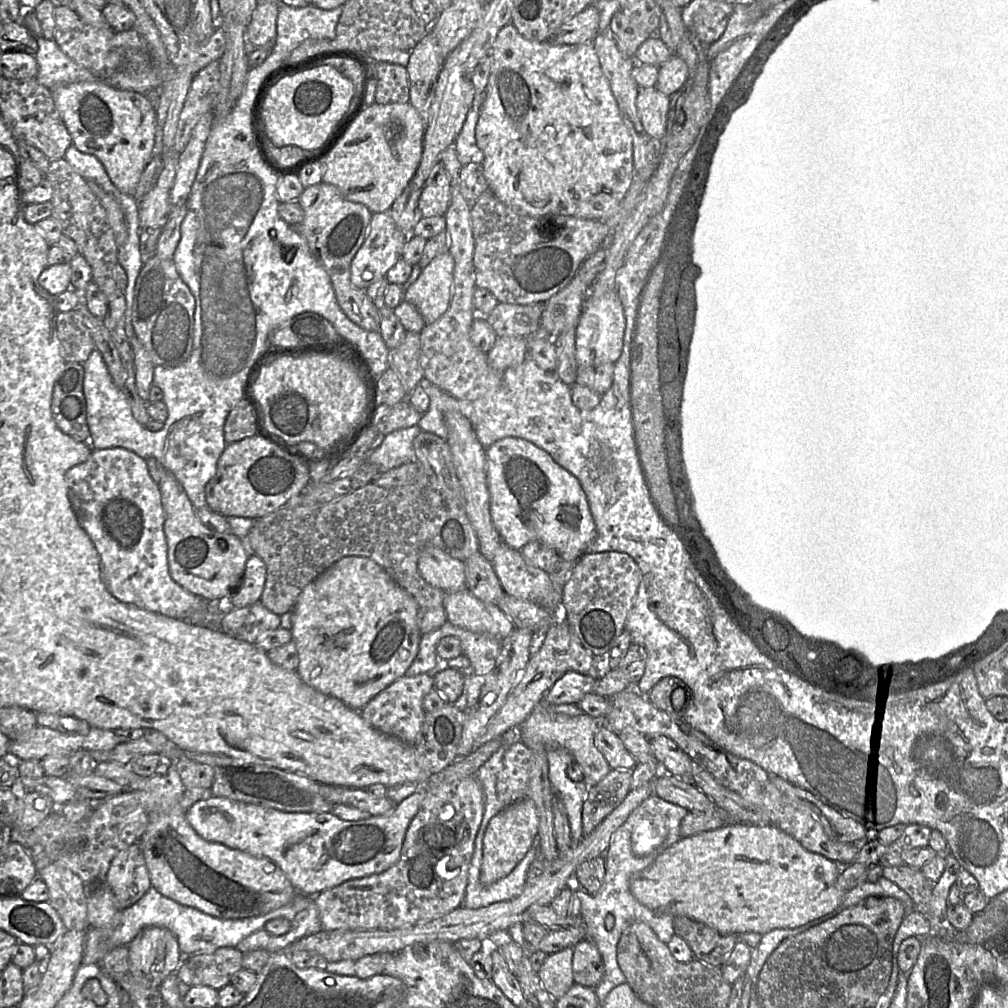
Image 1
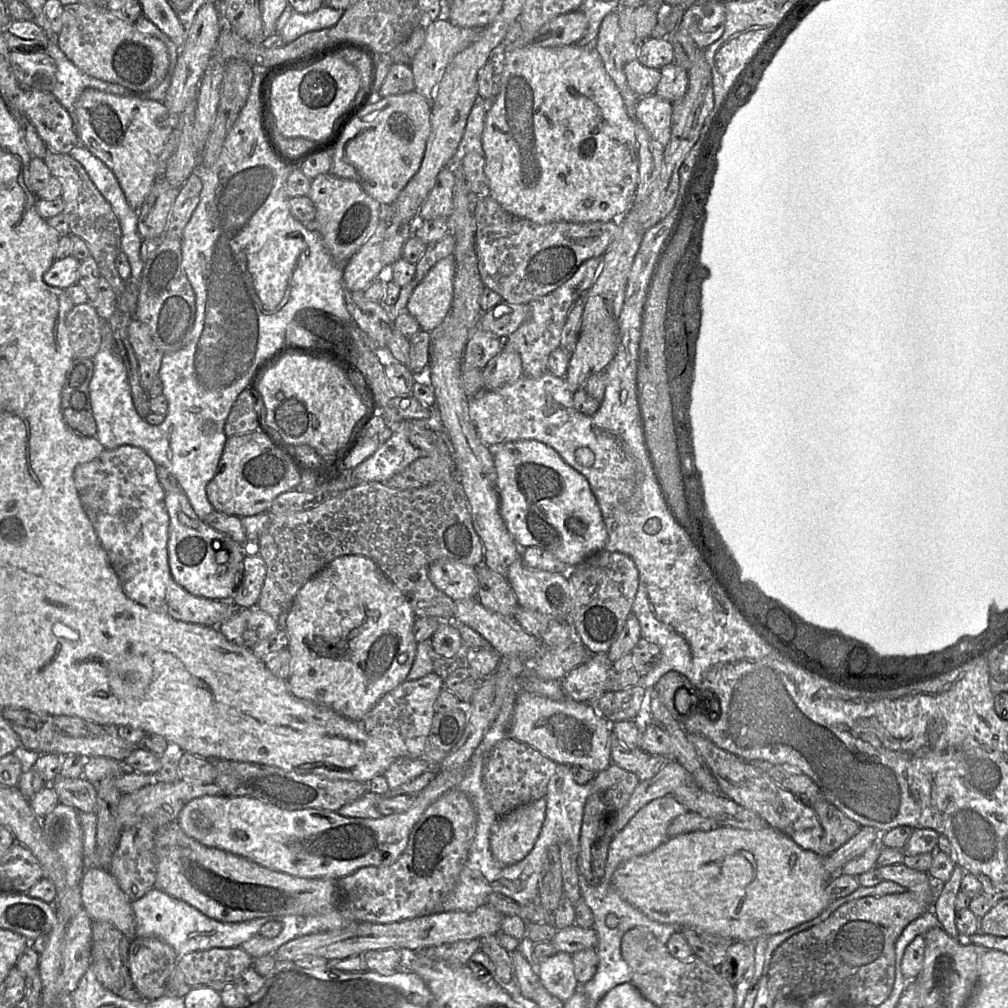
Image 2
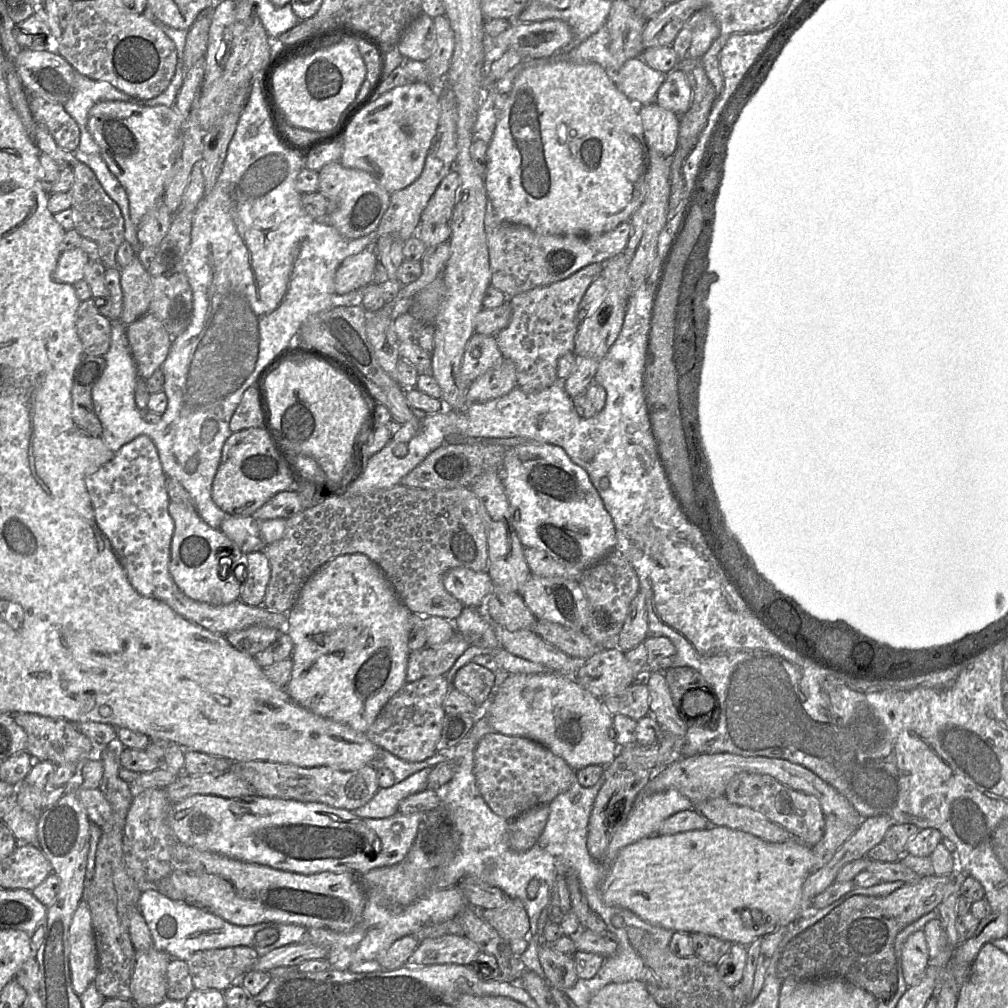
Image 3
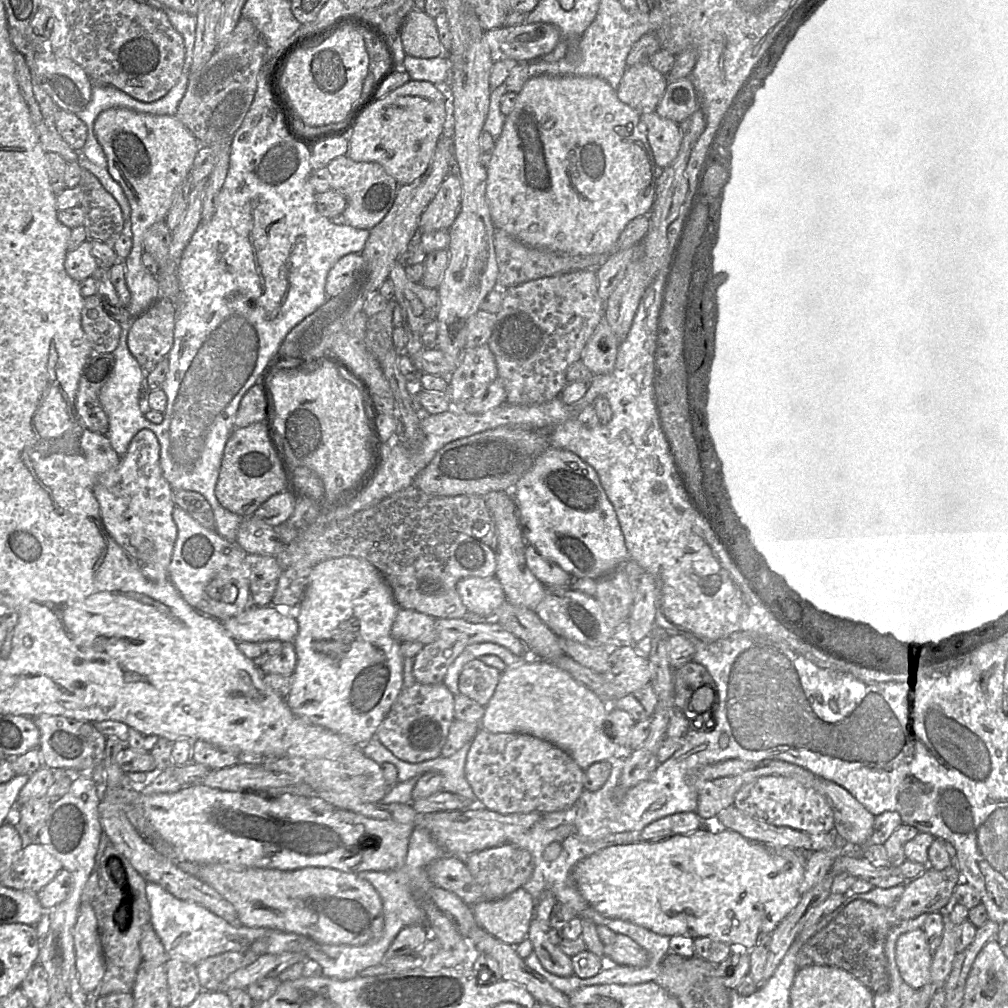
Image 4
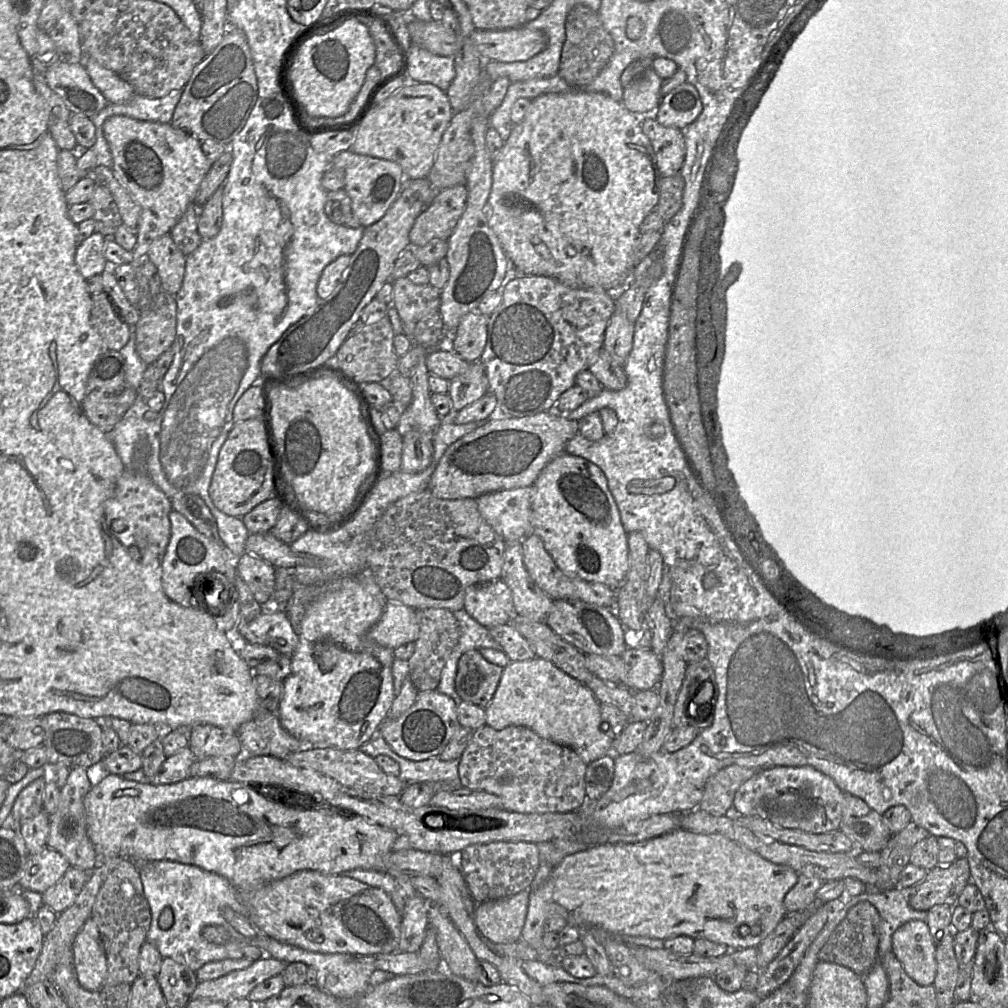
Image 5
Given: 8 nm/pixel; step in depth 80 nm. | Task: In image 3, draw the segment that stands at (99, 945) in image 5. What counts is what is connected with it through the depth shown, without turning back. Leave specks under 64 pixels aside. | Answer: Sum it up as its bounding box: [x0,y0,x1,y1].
[68,900,97,995]

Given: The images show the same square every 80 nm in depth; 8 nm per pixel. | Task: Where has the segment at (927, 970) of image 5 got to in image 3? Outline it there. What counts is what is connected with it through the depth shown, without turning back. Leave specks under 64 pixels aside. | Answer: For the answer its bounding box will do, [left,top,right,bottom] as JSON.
[901,930,929,987]

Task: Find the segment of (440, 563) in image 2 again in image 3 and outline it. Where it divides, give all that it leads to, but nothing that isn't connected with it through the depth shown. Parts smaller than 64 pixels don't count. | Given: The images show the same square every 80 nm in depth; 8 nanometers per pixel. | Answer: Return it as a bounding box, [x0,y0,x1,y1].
[443,567,494,608]

